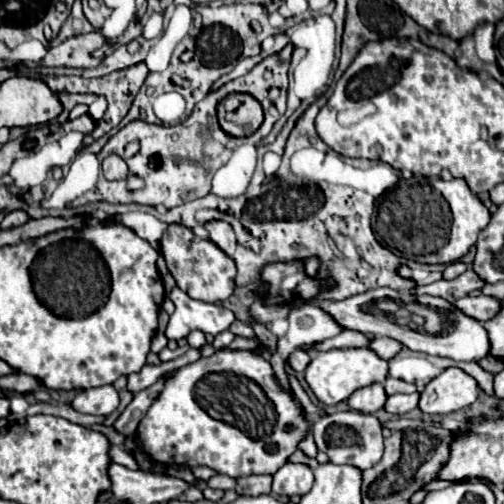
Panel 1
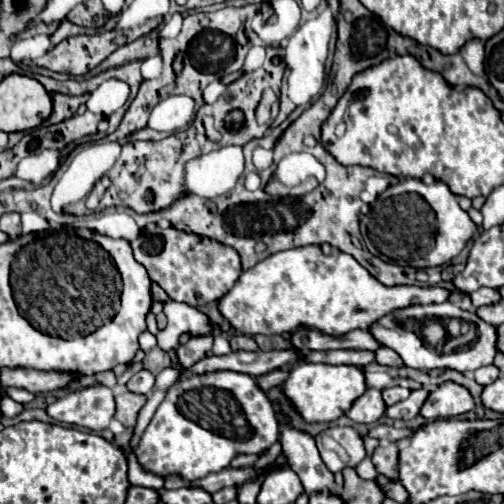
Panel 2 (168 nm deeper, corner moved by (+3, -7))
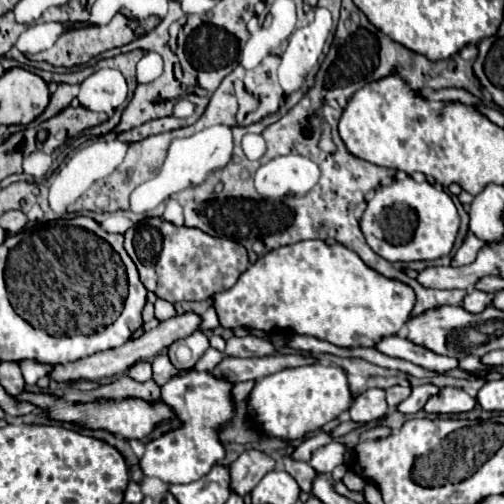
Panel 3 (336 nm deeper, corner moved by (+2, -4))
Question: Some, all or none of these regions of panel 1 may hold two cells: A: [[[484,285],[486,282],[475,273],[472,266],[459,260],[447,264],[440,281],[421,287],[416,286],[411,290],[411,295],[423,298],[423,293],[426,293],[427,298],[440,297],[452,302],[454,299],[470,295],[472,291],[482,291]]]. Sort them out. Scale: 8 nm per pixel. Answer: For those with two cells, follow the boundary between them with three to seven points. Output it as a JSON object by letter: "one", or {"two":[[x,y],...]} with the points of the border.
{"A":{"two":[[468,266],[460,275],[454,278],[442,278]]}}

